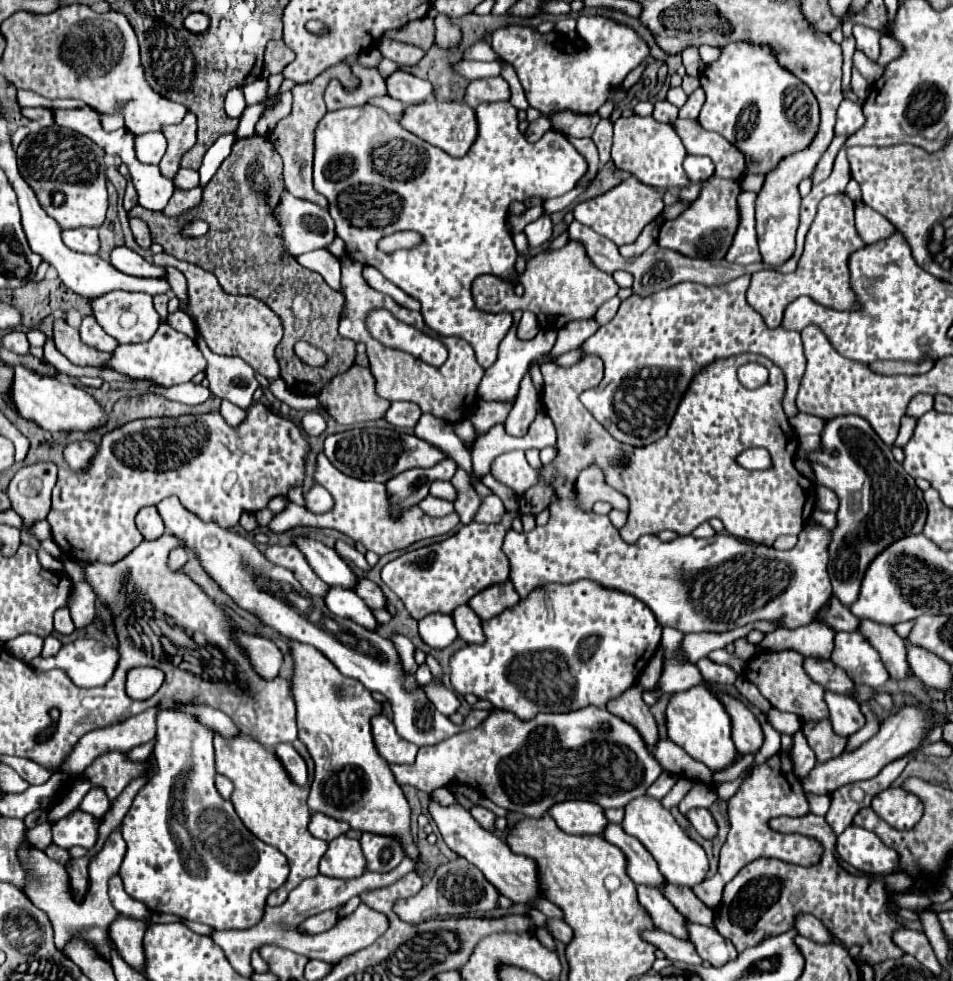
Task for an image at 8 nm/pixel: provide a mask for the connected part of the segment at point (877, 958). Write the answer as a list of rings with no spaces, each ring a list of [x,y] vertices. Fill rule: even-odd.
[[[808,812],[806,816],[790,818],[780,816],[770,820],[770,828],[778,832],[802,832],[806,836],[816,838],[824,846],[824,856],[820,864],[802,868],[796,864],[786,864],[774,858],[758,858],[746,864],[724,888],[722,902],[716,910],[716,930],[732,940],[738,952],[744,952],[750,946],[760,944],[768,936],[776,936],[780,932],[792,930],[794,920],[806,912],[824,922],[830,932],[844,942],[846,948],[860,946],[858,962],[864,964],[880,964],[882,960],[902,958],[906,952],[894,944],[894,932],[904,928],[896,916],[898,906],[894,902],[894,892],[888,888],[888,874],[850,874],[836,860],[836,836],[830,832],[830,824],[826,824],[824,816],[816,816]]]

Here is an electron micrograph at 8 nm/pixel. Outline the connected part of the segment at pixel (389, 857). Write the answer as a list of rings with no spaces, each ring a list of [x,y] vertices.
[[[364,832],[360,844],[368,860],[368,870],[374,872],[390,872],[404,858],[402,842],[392,836],[378,836],[378,834]]]

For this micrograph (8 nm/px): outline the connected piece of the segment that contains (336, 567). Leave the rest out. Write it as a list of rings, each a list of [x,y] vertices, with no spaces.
[[[296,538],[294,544],[304,552],[308,564],[314,568],[314,572],[318,572],[318,576],[326,584],[354,590],[354,584],[358,582],[356,572],[332,548],[324,546],[314,538]]]

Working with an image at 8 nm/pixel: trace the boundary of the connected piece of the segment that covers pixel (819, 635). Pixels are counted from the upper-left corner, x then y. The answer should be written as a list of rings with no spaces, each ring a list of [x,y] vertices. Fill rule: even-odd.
[[[814,620],[812,624],[796,630],[778,628],[770,632],[758,646],[762,650],[774,650],[774,652],[788,648],[802,652],[806,658],[828,660],[834,648],[834,630],[826,622]]]

